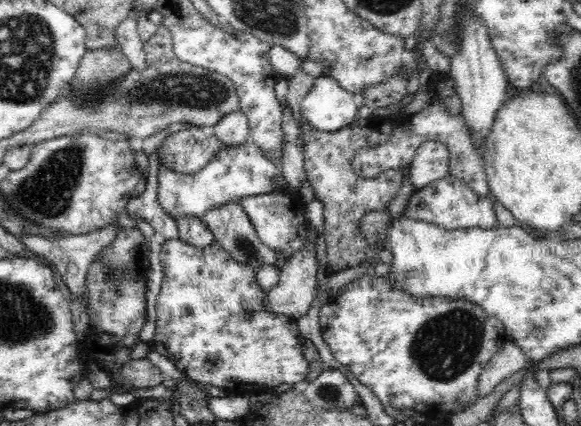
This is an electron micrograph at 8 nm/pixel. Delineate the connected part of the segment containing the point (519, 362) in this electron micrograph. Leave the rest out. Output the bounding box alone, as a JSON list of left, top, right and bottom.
[476,338,528,398]

